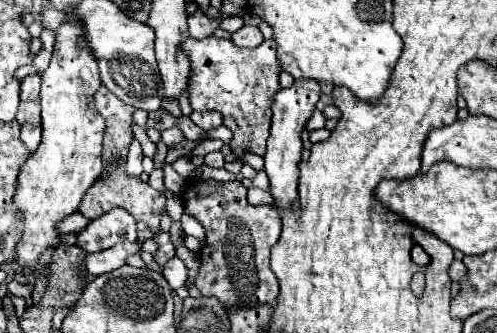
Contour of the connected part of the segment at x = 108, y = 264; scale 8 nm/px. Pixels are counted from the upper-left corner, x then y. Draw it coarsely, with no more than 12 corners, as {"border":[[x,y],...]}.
{"border":[[123,242],[109,250],[87,254],[91,276],[113,272],[129,254],[139,254],[137,242]]}

